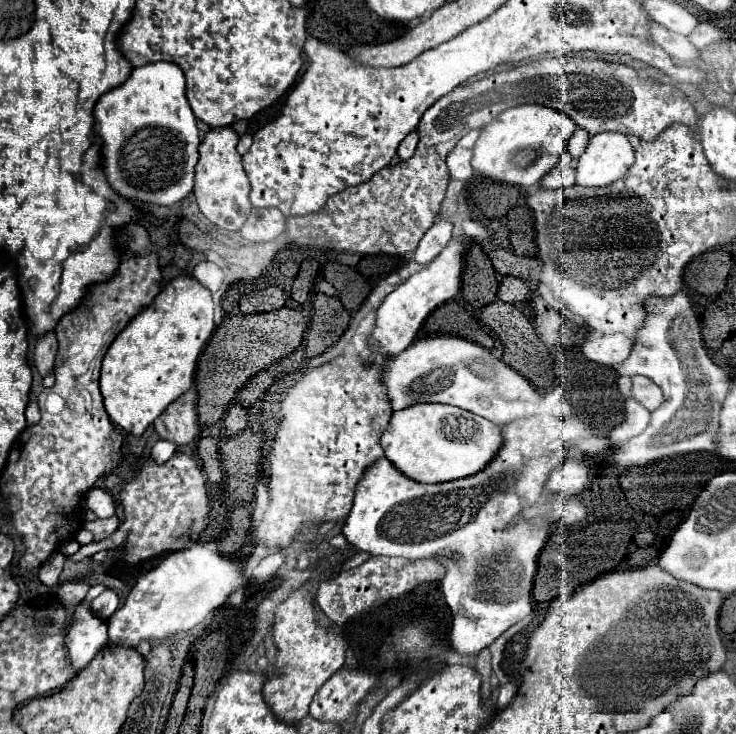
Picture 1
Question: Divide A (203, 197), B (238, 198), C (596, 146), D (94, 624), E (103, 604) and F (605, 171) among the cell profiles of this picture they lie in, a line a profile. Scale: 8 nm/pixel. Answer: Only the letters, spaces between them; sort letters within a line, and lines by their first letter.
A B
C F
D
E

